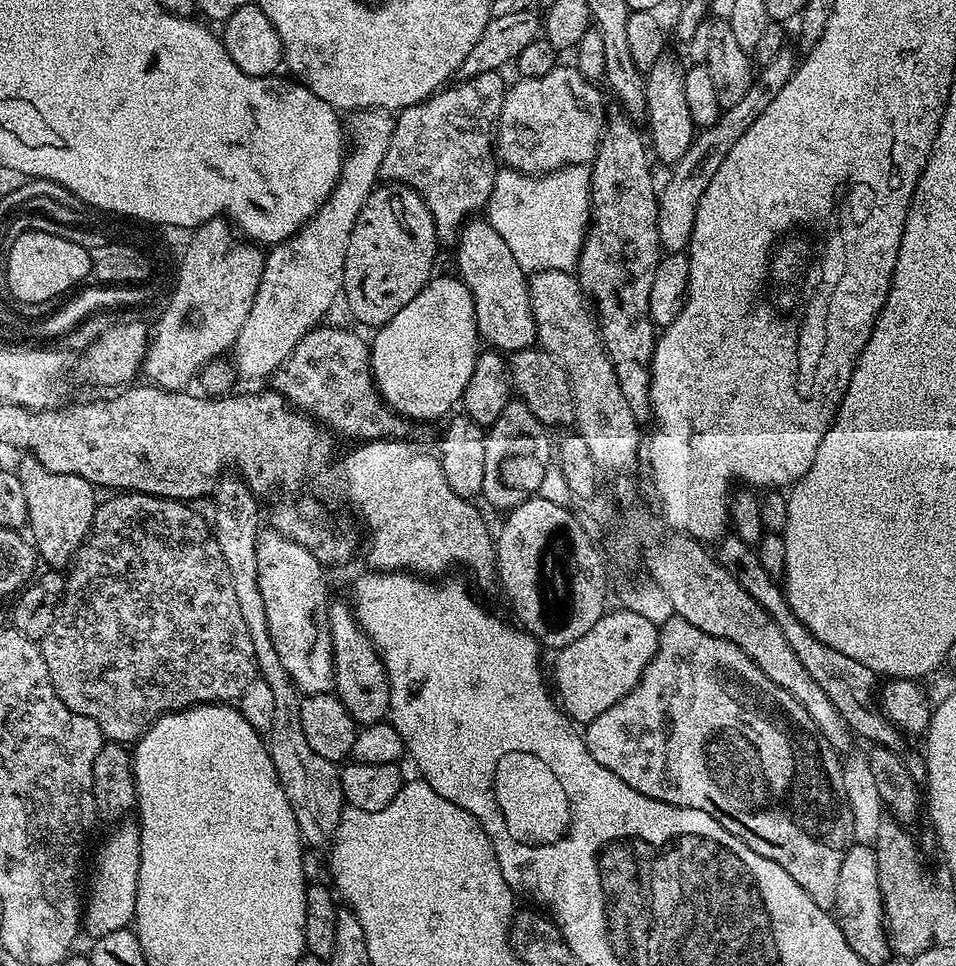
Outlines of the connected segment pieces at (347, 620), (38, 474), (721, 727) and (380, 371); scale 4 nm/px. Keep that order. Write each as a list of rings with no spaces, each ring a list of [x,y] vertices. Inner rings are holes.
[[[329,603],[328,629],[332,635],[332,653],[334,654],[334,672],[336,674],[335,695],[350,710],[357,725],[379,724],[389,715],[390,682],[388,671],[372,640],[364,633],[356,621],[356,613],[344,604]]]
[[[28,454],[23,458],[25,460],[21,462],[20,468],[18,467],[18,475],[22,490],[26,490],[27,527],[32,528],[31,543],[39,559],[48,563],[49,569],[67,569],[75,561],[76,552],[88,537],[98,507],[97,489],[90,482],[86,482],[86,478],[46,470],[46,466],[42,466],[35,455]]]
[[[673,615],[671,619],[662,624],[656,656],[646,666],[634,690],[630,690],[626,698],[610,706],[606,714],[600,714],[583,729],[582,735],[590,754],[594,754],[594,758],[598,758],[598,762],[602,762],[606,770],[618,774],[618,778],[622,778],[626,786],[634,786],[638,794],[646,794],[658,802],[666,802],[679,808],[693,808],[710,814],[710,818],[730,830],[730,834],[742,838],[742,842],[746,842],[750,850],[762,854],[762,858],[770,858],[770,862],[778,862],[778,866],[782,866],[782,870],[786,870],[786,874],[790,874],[790,878],[794,878],[794,882],[798,882],[798,886],[802,886],[802,890],[806,890],[806,894],[810,894],[810,898],[814,898],[820,908],[835,909],[838,898],[838,870],[842,870],[842,858],[846,858],[854,843],[852,811],[846,798],[841,753],[832,748],[830,742],[826,742],[814,718],[806,714],[803,706],[789,692],[766,678],[760,667],[741,648],[734,646],[734,642],[706,634],[698,630],[698,626],[690,626],[690,622],[686,622],[681,616]]]
[[[433,275],[428,285],[414,298],[410,298],[410,302],[406,302],[406,306],[402,306],[402,310],[398,310],[388,324],[375,329],[373,336],[376,337],[371,337],[374,387],[380,399],[401,417],[409,416],[412,420],[447,417],[453,411],[451,408],[463,401],[466,382],[470,382],[470,374],[474,374],[474,362],[482,351],[480,331],[476,328],[474,298],[460,281],[459,275],[451,275]]]

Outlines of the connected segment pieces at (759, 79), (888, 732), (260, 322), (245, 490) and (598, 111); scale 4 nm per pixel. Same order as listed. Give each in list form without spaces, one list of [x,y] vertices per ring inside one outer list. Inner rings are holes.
[[[786,46],[778,50],[778,58],[774,58],[774,62],[763,65],[753,75],[750,90],[746,90],[742,102],[734,102],[734,106],[723,109],[714,126],[697,131],[693,135],[692,144],[686,150],[686,154],[682,154],[682,158],[676,161],[669,171],[673,172],[669,174],[664,188],[662,184],[658,192],[657,232],[661,249],[665,253],[684,252],[687,249],[690,234],[694,230],[694,218],[702,202],[702,194],[706,194],[706,186],[712,184],[714,174],[718,174],[718,166],[726,162],[726,154],[734,150],[734,142],[738,142],[738,138],[742,138],[742,134],[746,134],[746,130],[754,126],[755,120],[762,115],[762,110],[766,110],[766,106],[770,106],[770,102],[778,98],[782,86],[790,82],[797,63],[798,56],[791,52],[791,47]]]
[[[728,534],[720,538],[716,547],[714,550],[716,560],[728,571],[730,578],[734,578],[734,582],[738,582],[770,614],[770,618],[778,626],[778,630],[782,630],[782,638],[786,638],[790,650],[794,650],[798,662],[802,662],[802,666],[806,666],[806,674],[810,674],[810,678],[814,678],[814,682],[818,682],[818,686],[822,686],[826,698],[830,698],[830,702],[834,702],[834,710],[838,710],[838,714],[842,714],[849,729],[864,728],[865,738],[872,740],[868,742],[903,754],[906,770],[910,770],[910,774],[914,774],[916,781],[927,781],[928,766],[925,757],[921,753],[919,756],[916,752],[906,751],[909,737],[884,715],[881,705],[878,703],[876,672],[870,670],[870,666],[862,666],[862,662],[858,662],[855,658],[842,654],[842,650],[834,650],[834,646],[826,646],[826,642],[814,638],[812,631],[800,621],[798,614],[794,614],[794,610],[789,606],[785,589],[781,585],[780,588],[776,585],[779,584],[777,577],[769,574],[762,566],[759,551],[753,545],[742,542],[742,538],[738,538],[734,534]]]
[[[361,108],[351,113],[347,119],[346,136],[350,141],[350,147],[344,157],[344,165],[334,190],[306,224],[303,224],[288,240],[271,245],[270,251],[264,257],[264,269],[258,294],[254,294],[254,306],[250,306],[250,314],[246,322],[242,322],[242,330],[234,345],[234,353],[236,352],[234,368],[241,377],[242,375],[271,377],[276,367],[292,353],[294,346],[298,346],[300,339],[312,329],[321,327],[323,320],[320,319],[331,310],[332,303],[336,299],[338,301],[341,299],[350,230],[354,230],[354,222],[358,222],[358,214],[362,206],[366,206],[366,198],[370,198],[372,189],[377,187],[381,179],[382,158],[386,158],[386,146],[390,146],[390,138],[396,125],[393,113],[383,108]]]
[[[225,474],[221,476],[219,484],[214,493],[216,499],[216,524],[214,520],[214,535],[218,546],[222,550],[222,558],[226,558],[226,566],[232,575],[234,582],[234,594],[238,594],[238,606],[242,606],[242,618],[246,621],[246,630],[250,630],[250,640],[254,642],[254,652],[256,654],[256,670],[259,679],[274,690],[274,726],[272,731],[267,733],[266,743],[268,753],[274,762],[274,770],[282,790],[286,790],[286,798],[290,798],[290,810],[294,810],[294,818],[298,818],[298,830],[300,839],[305,845],[316,848],[331,845],[340,819],[346,807],[344,795],[342,794],[342,782],[340,781],[340,768],[333,761],[322,758],[322,754],[314,754],[310,742],[306,742],[306,733],[302,730],[302,706],[300,705],[302,693],[296,687],[295,682],[286,674],[286,666],[278,658],[278,650],[274,650],[274,642],[270,638],[270,630],[266,620],[266,606],[258,586],[258,554],[256,553],[256,542],[262,535],[260,528],[260,504],[261,501],[250,490],[250,486],[239,475]]]
[[[557,66],[550,74],[538,78],[529,76],[507,85],[500,115],[494,125],[494,151],[505,169],[525,174],[556,172],[568,164],[591,165],[604,133],[606,107],[597,85],[587,80],[575,66]]]

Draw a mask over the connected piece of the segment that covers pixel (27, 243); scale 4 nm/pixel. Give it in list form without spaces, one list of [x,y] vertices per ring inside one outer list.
[[[38,231],[17,237],[7,249],[6,262],[4,276],[8,279],[8,292],[20,304],[44,304],[59,296],[67,297],[75,284],[83,285],[83,280],[89,279],[92,270],[90,254],[78,242]]]

